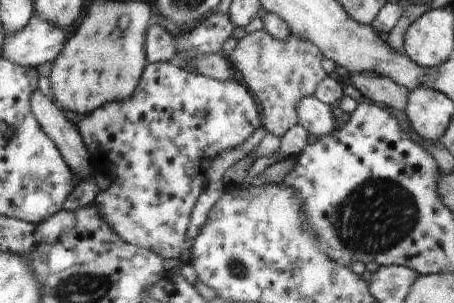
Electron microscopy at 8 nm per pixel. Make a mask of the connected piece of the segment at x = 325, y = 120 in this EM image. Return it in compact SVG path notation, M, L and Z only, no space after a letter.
M315 95L306 96L297 105L299 124L317 139L324 138L335 130L336 119L331 109L331 105L322 103Z

